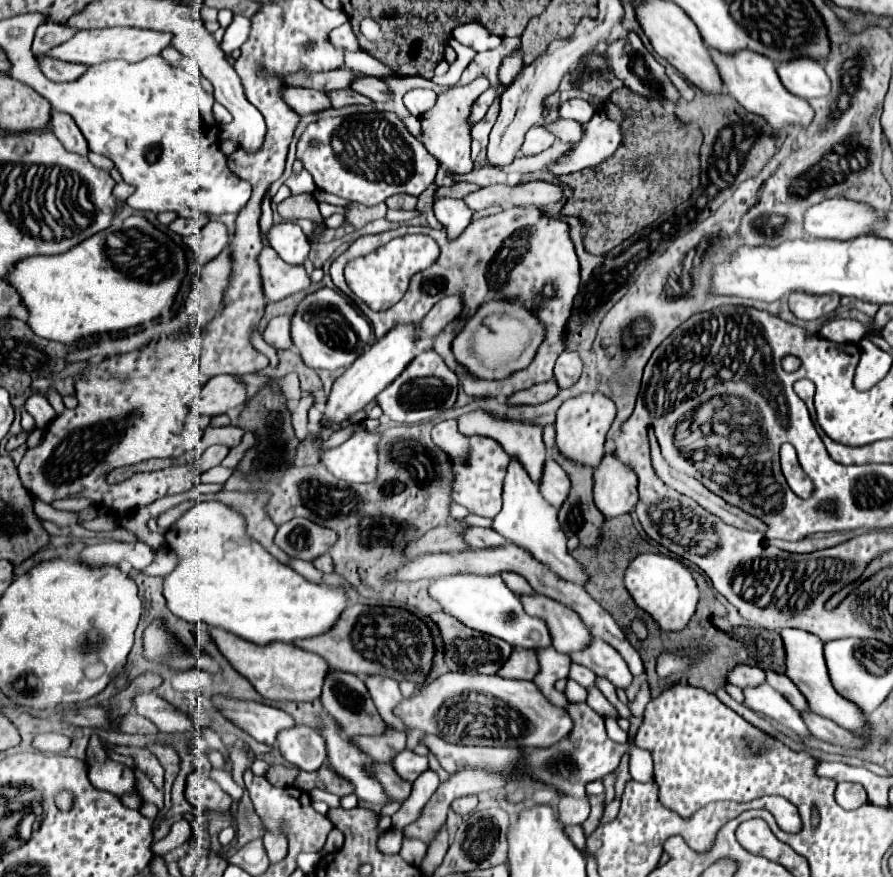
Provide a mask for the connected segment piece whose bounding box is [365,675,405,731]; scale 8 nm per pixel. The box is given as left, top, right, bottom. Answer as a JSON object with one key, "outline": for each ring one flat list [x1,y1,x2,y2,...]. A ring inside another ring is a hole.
{"outline":[[367,675,365,685,369,689,369,695,379,711,379,715,385,719,385,723,393,729,405,731,403,723,393,715,393,707,403,699,399,691,399,683,391,677,381,677,381,675]]}

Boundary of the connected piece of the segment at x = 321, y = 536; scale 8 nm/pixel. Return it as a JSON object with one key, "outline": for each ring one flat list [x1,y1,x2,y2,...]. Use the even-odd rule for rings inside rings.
{"outline":[[291,519,283,523,275,535,277,547,281,547,289,557,303,561,315,559,313,565,321,573,333,573,333,561,327,551,335,541,337,533,333,529,321,527,309,519]]}

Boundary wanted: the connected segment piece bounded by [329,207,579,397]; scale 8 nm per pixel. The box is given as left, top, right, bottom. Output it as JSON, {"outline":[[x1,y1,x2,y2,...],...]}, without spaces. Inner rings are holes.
{"outline":[[511,207,501,213,471,221,469,227,455,239,449,239,445,231,435,231,429,227,407,227,407,225,401,225,393,231,377,233,377,235,363,235,343,255,339,255,331,263,329,275,335,287,343,291,345,295,349,295,363,309,363,313,371,321,371,327,377,339,385,337,387,331,391,331,399,323,421,321,423,315,429,313,429,309,447,295,463,297,465,317,473,315,473,311,489,299,519,297,545,323,545,327,549,327,549,335,545,337,545,343,541,345,541,351,537,353,537,359,525,371,517,371,517,375,503,379,503,381,479,381,479,379,473,379,465,371,465,367,459,367,459,363,455,363,453,359,451,341,453,341,453,335,457,333,455,329,443,329,433,341,433,349,443,357,445,365,459,377,461,387,471,397,499,397,499,395,511,397,513,393,521,389,529,389,537,383,549,381,553,377,553,367,555,367,557,357,565,351,567,323,573,311,575,295,579,293,579,259,575,253,575,245,569,237,569,225,565,221,547,217,541,209,527,209,527,207],[407,233,431,235,439,243,441,255,435,261,433,269,425,269,411,279,407,295,395,307,375,313,361,299,357,299,353,291,347,287,343,279,343,267,351,257,371,253,379,249,381,245,385,245,387,241,407,235]]}

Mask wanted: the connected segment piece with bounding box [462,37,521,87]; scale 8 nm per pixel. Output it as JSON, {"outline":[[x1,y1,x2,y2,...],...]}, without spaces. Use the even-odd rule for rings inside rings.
{"outline":[[503,37,502,43,497,49,477,53,462,74,463,84,468,84,480,74,483,74,489,79,491,87,501,87,503,83,499,81,499,63,503,61,507,54,519,48,521,48,520,37]]}

